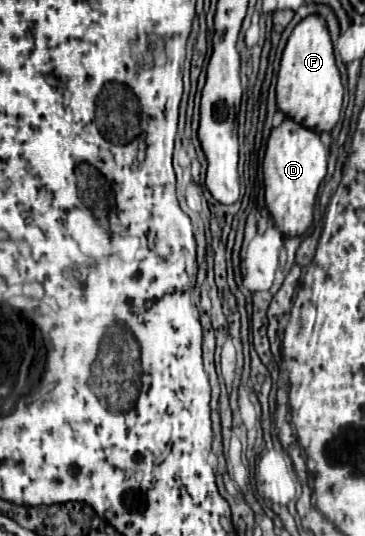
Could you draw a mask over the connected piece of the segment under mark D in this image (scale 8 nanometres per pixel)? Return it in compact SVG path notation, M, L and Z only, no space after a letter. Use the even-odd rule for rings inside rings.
M286 118L272 130L264 156L264 196L266 208L276 228L282 228L282 236L304 234L314 218L314 202L320 182L326 176L328 148L320 142L320 136L312 130Z

